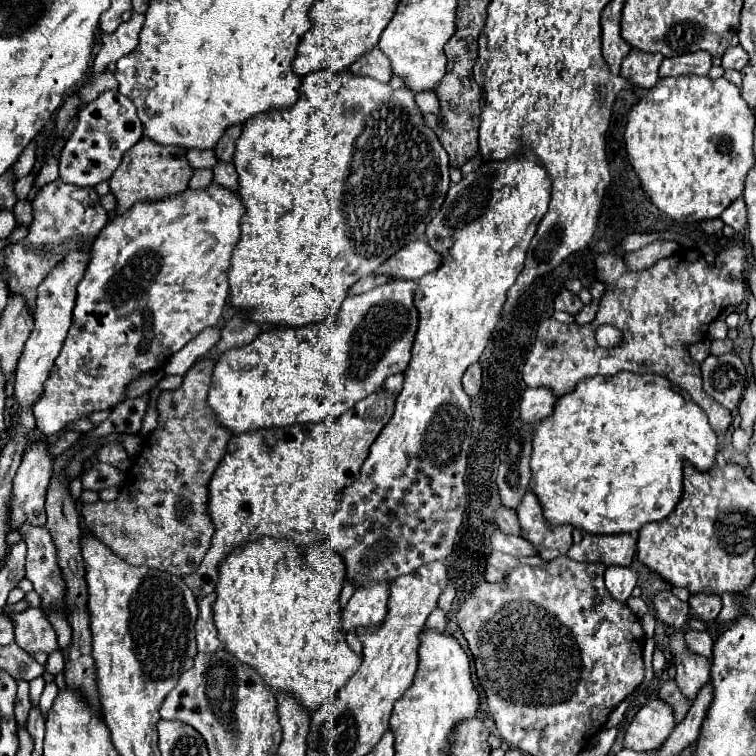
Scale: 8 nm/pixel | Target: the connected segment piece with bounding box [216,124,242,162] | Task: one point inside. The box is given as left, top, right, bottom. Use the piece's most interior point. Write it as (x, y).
(225, 148)

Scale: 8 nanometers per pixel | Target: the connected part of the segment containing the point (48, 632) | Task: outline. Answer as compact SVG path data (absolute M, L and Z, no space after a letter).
M28 608L20 614L10 614L10 620L14 624L16 644L26 652L52 654L58 648L56 632L50 626L42 608Z

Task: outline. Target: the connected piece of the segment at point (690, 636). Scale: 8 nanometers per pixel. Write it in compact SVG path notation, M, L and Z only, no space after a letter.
M686 630L686 648L692 654L702 654L708 660L712 660L712 638L706 632L694 632L694 630Z

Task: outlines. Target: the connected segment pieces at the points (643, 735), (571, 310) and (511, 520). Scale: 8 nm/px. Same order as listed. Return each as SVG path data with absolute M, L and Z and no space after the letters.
M650 700L646 706L640 708L640 712L634 716L632 724L626 730L624 736L624 748L636 750L636 752L648 752L662 746L666 736L672 732L674 716L670 714L670 706Z
M560 290L560 294L554 298L554 308L568 312L568 314L576 314L584 304L580 302L580 298L576 294L572 294L570 290Z
M500 506L500 508L494 510L494 520L496 520L496 526L502 532L520 534L520 530L518 530L518 518L516 518L514 510L506 510L506 506Z

